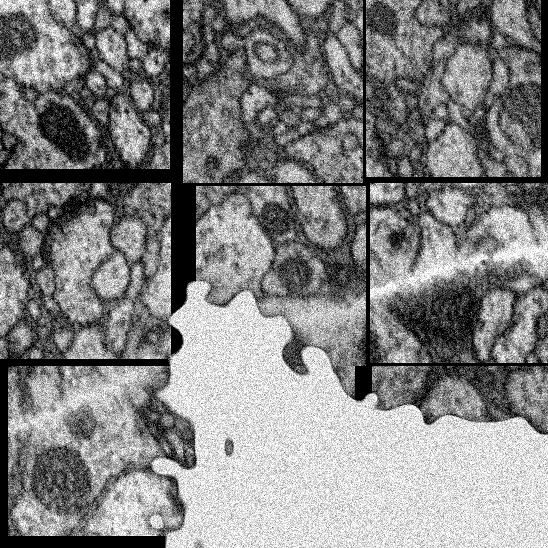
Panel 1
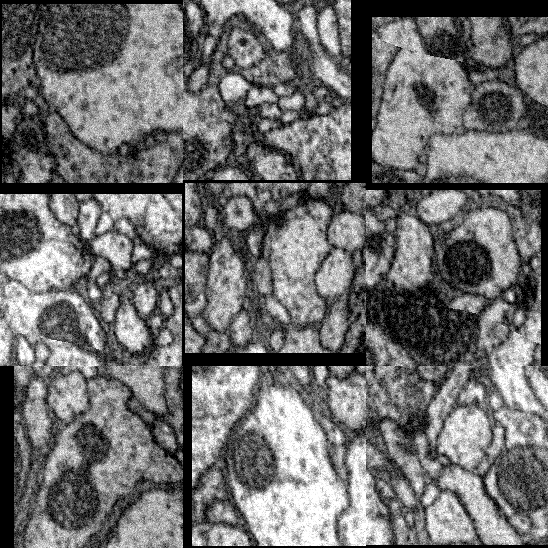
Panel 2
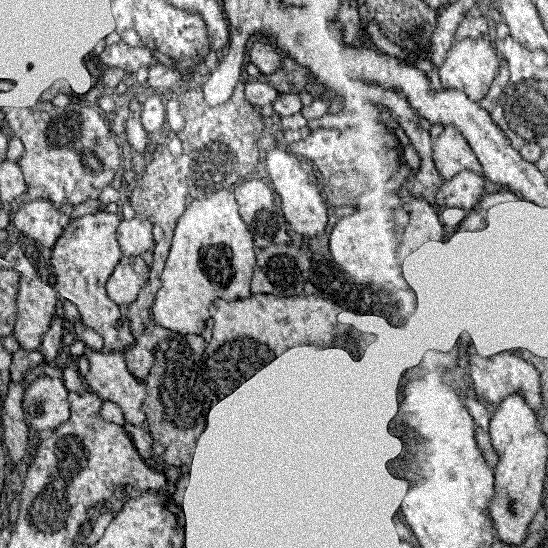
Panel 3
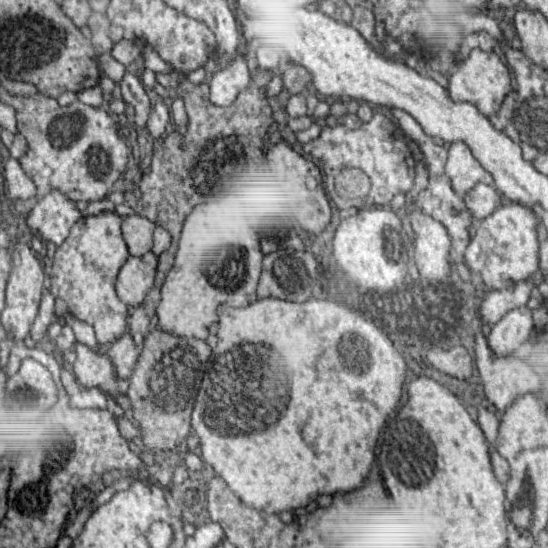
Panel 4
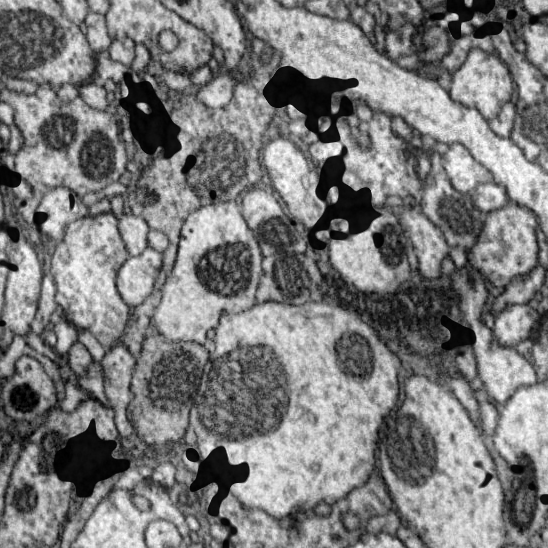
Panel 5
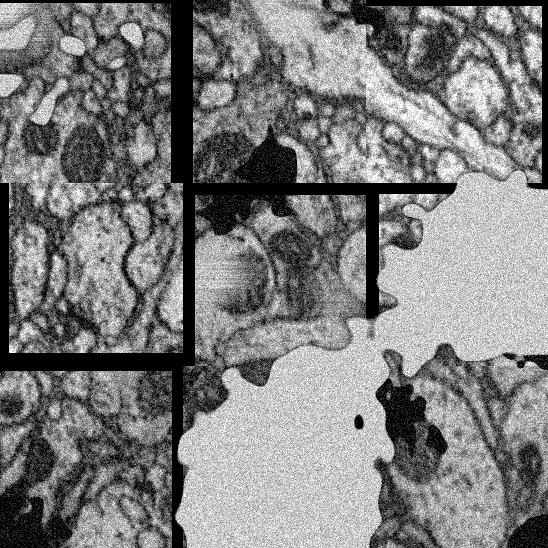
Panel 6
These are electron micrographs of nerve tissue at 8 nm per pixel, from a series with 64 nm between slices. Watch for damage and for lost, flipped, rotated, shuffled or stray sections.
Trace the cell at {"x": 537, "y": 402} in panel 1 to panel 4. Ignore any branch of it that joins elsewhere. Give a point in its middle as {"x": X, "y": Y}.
{"x": 504, "y": 379}

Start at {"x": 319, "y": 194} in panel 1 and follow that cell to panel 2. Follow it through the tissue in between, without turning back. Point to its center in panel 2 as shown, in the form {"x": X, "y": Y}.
{"x": 489, "y": 42}

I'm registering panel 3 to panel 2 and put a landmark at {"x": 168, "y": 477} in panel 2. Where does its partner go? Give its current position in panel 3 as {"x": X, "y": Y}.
{"x": 149, "y": 485}

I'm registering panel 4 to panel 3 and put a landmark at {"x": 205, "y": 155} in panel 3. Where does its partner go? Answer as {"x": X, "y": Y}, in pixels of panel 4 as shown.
{"x": 213, "y": 155}

